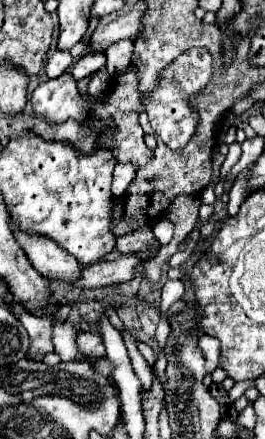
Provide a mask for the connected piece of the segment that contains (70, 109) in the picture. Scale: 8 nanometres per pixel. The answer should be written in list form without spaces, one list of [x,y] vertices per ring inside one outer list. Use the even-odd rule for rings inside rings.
[[[65,72],[55,80],[39,84],[31,96],[33,112],[45,116],[49,122],[65,122],[69,118],[83,120],[89,114],[93,102],[101,100],[105,94],[83,98],[77,90],[77,80]]]

